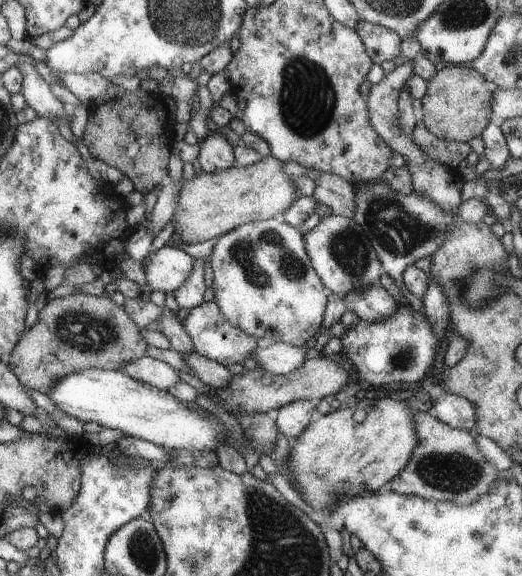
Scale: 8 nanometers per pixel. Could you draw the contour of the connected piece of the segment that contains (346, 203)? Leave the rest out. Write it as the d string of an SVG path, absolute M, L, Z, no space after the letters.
M314 172L315 191L312 196L317 202L332 209L333 214L353 218L355 215L355 190L351 181L333 173Z

